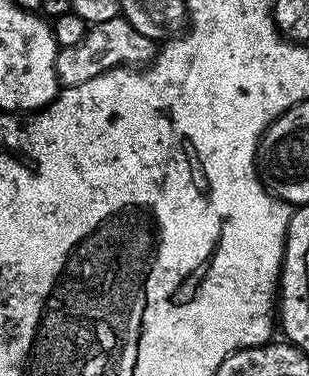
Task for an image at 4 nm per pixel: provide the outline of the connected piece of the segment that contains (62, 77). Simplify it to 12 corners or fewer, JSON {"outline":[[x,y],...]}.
{"outline":[[122,16],[94,23],[60,50],[64,87],[117,66],[142,67],[157,53]]}

